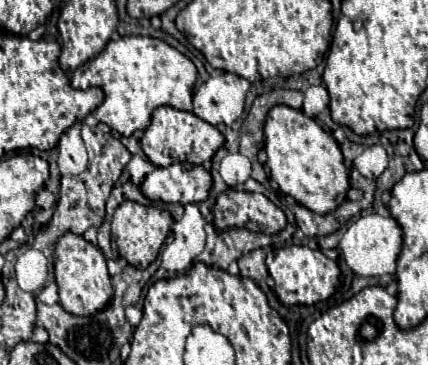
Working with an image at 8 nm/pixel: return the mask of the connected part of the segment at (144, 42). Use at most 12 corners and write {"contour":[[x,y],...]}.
{"contour":[[120,37],[72,73],[92,113],[130,137],[162,105],[192,111],[194,63]]}

